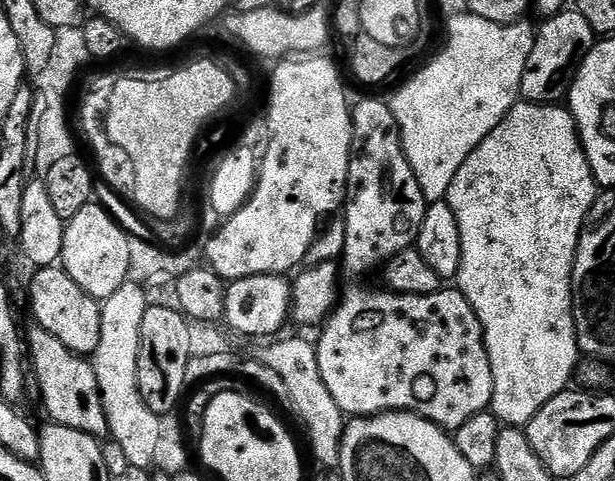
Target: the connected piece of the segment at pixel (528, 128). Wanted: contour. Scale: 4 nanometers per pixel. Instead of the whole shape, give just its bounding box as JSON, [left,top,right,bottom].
[451,102,598,428]

